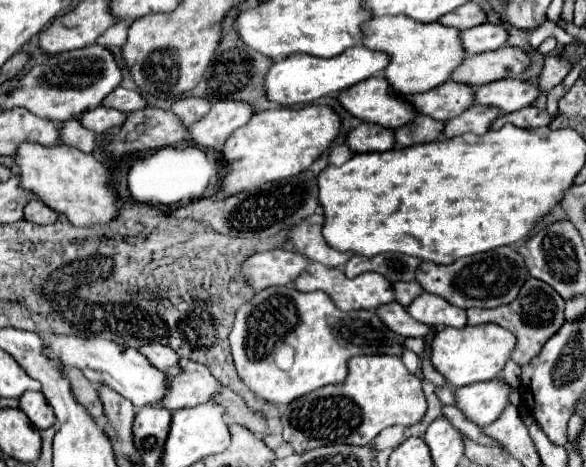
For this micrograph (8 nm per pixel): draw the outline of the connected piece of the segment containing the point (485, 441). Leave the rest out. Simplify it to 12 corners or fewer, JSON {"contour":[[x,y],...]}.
{"contour":[[444,405],[442,413],[454,427],[472,441],[503,448],[484,435],[456,406]]}

